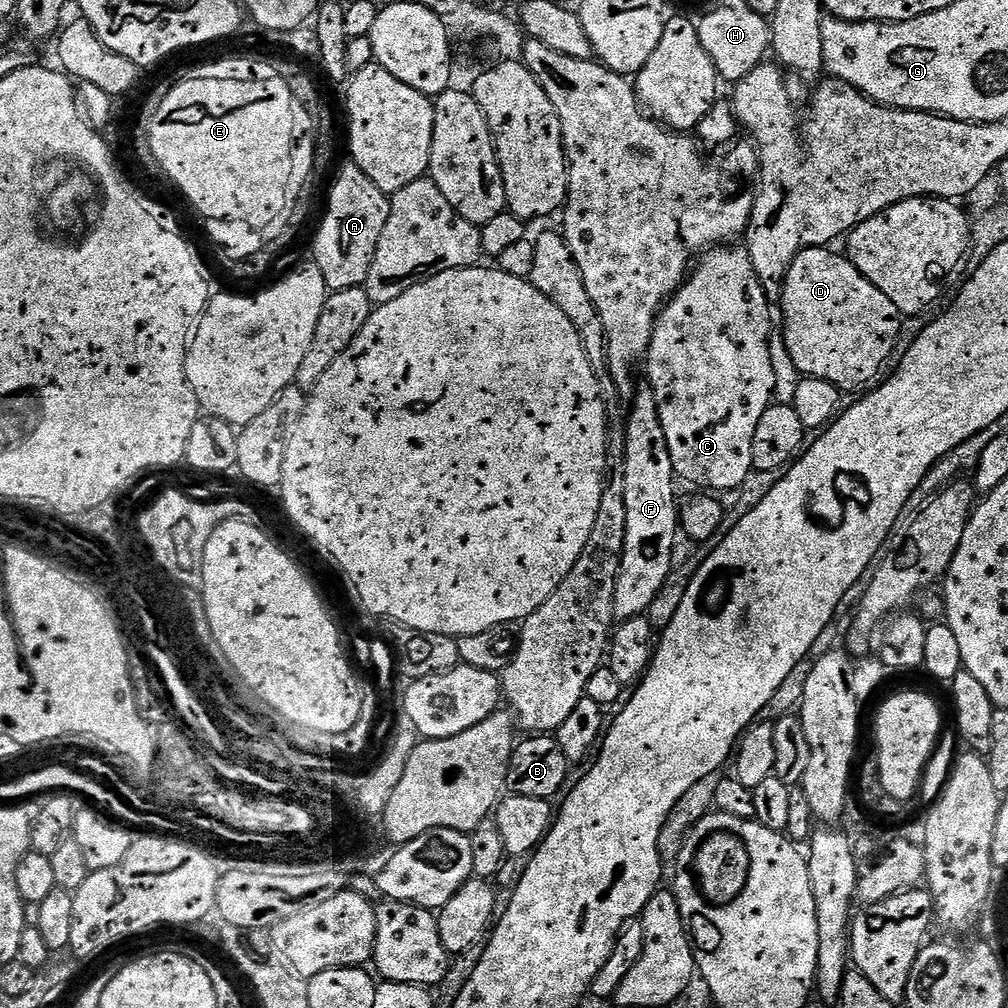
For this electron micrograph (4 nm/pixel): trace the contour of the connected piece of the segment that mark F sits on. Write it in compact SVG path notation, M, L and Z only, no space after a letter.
M647 386L637 387L631 397L632 409L628 412L628 425L622 431L624 442L624 500L622 507L626 510L626 530L624 531L624 549L620 555L620 569L614 586L614 602L612 614L617 621L629 620L635 616L643 616L654 598L662 590L668 576L674 572L672 567L672 547L678 536L678 499L676 488L672 485L674 473L670 462L670 450L666 446L666 434L662 430L662 422L658 414L658 406L654 402L652 389Z

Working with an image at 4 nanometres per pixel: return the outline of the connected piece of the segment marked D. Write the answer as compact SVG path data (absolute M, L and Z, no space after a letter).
M831 247L803 248L790 262L790 270L784 279L780 291L778 307L784 315L782 331L786 350L793 359L794 366L801 377L813 376L822 382L830 382L835 388L860 388L863 384L871 385L880 367L897 351L897 340L902 335L901 317L896 311L894 302L878 290L863 276L850 261L847 255L831 252Z

